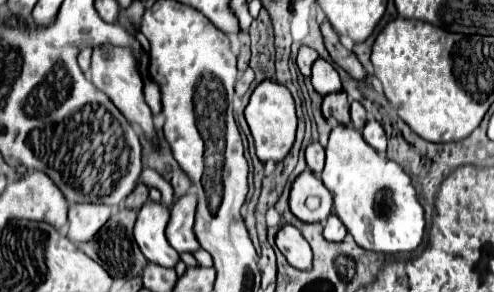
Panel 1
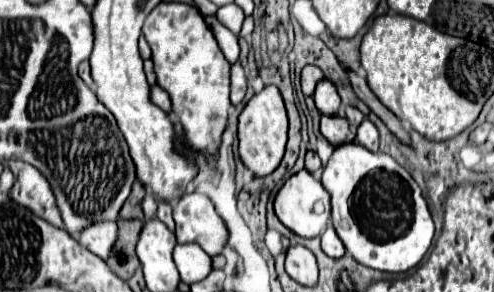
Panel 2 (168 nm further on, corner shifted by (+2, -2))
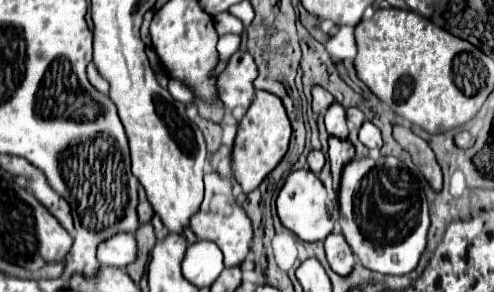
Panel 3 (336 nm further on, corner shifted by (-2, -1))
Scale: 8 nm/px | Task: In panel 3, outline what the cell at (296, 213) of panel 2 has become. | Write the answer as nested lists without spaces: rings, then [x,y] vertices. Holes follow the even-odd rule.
[[[307,167],[299,169],[299,171],[293,171],[285,179],[285,185],[281,187],[279,197],[277,197],[277,215],[279,215],[281,223],[289,231],[293,231],[299,239],[303,239],[303,241],[323,241],[333,231],[333,225],[335,225],[335,219],[337,219],[335,213],[337,211],[335,211],[333,197],[329,197],[321,179],[315,173],[311,173]]]

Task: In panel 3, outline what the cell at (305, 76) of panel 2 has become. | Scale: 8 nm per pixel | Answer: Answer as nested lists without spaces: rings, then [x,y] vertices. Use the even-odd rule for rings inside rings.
[[[313,87],[313,113],[319,115],[333,103],[333,95],[323,87]]]

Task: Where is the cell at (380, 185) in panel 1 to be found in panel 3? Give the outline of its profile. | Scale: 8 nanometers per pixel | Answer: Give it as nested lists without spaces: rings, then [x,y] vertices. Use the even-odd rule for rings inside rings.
[[[371,157],[353,159],[343,167],[341,189],[337,197],[339,197],[339,225],[343,237],[347,239],[353,255],[367,269],[383,275],[407,275],[417,267],[419,257],[423,255],[427,245],[429,207],[419,179],[413,177],[411,171],[401,161],[397,161],[395,157],[381,157],[377,161],[373,161]]]

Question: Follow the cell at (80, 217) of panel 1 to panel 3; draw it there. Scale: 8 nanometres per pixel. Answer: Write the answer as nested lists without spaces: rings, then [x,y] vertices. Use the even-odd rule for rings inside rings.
[[[119,233],[97,247],[97,259],[107,267],[125,269],[135,261],[137,243],[131,233]]]

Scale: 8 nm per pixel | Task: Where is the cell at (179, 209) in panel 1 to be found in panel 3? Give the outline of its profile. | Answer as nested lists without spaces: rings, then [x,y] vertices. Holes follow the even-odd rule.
[[[217,171],[205,175],[205,199],[197,215],[191,217],[191,229],[199,239],[209,239],[217,243],[217,247],[225,255],[225,267],[241,265],[249,253],[249,243],[253,239],[253,225],[249,215],[241,205],[237,205],[233,197],[233,185],[229,179],[221,177]]]

